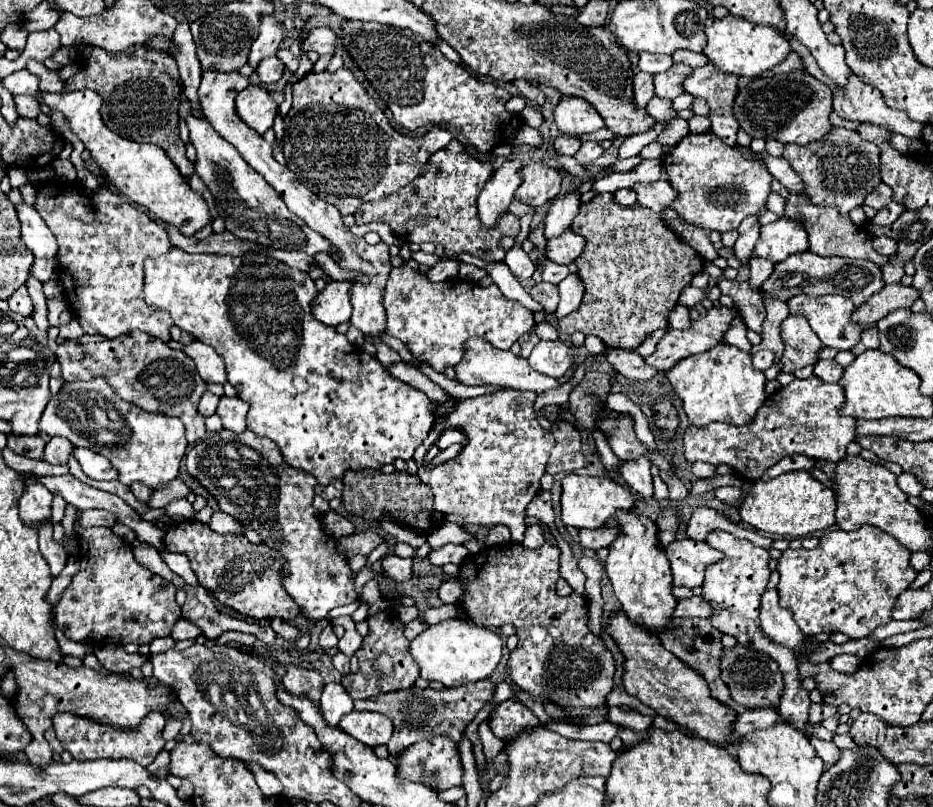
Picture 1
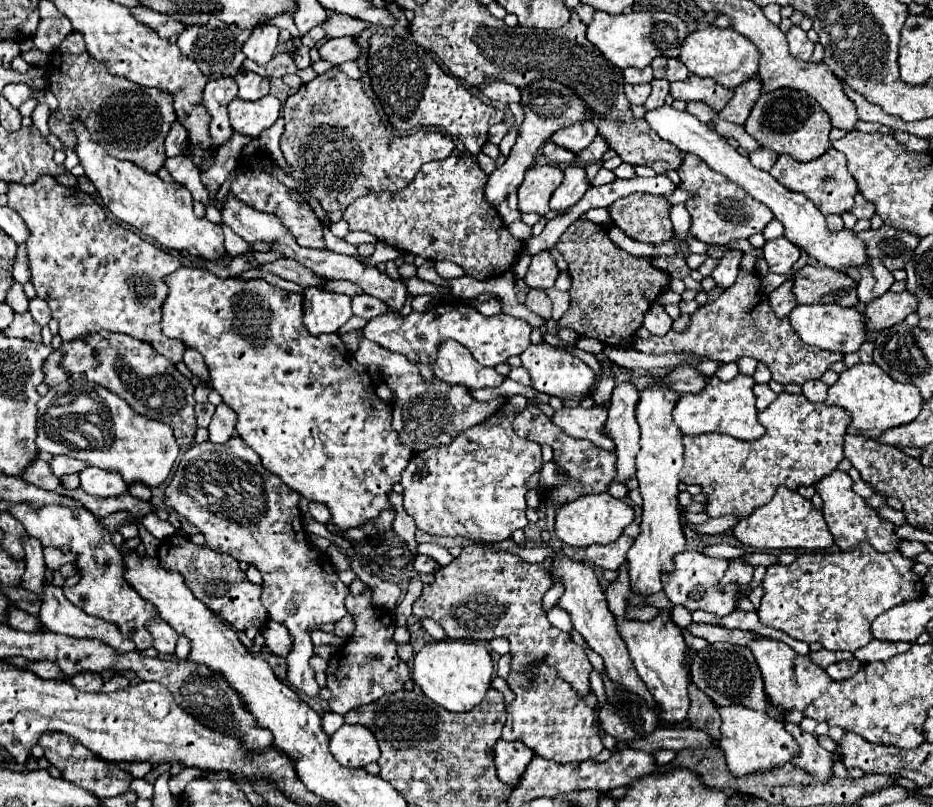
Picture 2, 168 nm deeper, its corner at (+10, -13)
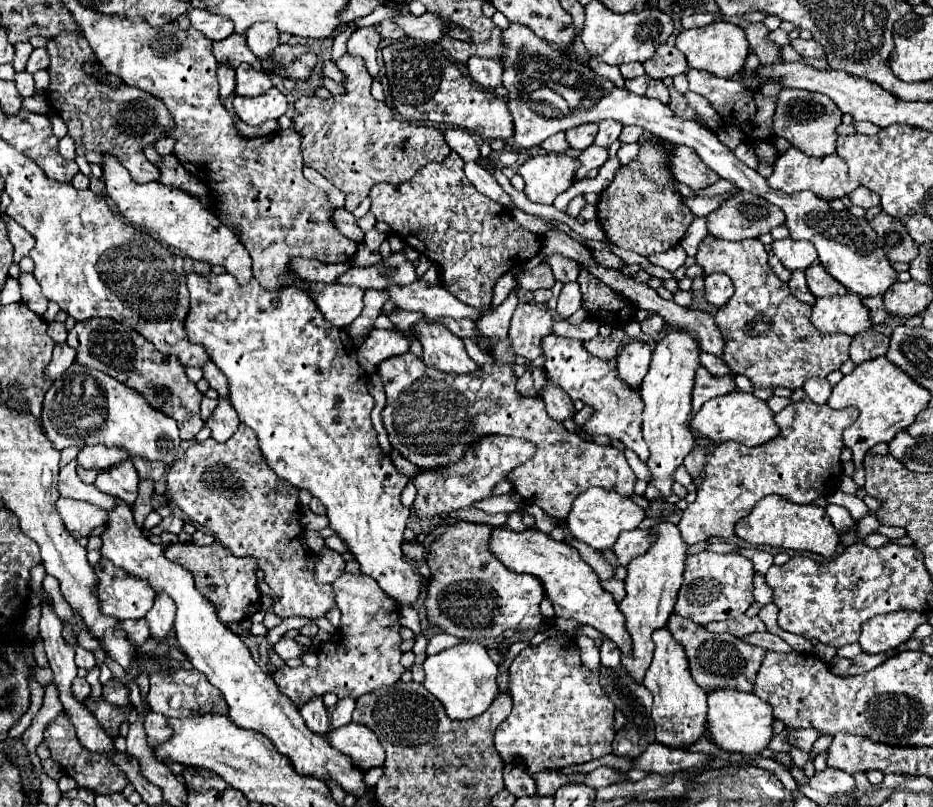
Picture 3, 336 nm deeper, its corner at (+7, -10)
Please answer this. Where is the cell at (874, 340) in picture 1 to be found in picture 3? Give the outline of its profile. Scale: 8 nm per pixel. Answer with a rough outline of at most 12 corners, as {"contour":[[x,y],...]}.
{"contour":[[874,328],[858,332],[850,344],[850,360],[862,364],[884,356],[888,336]]}

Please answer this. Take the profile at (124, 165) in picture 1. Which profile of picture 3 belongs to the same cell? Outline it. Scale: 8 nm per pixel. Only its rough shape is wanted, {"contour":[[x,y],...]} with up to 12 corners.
{"contour":[[104,158],[120,214],[238,284],[252,258],[194,196]]}

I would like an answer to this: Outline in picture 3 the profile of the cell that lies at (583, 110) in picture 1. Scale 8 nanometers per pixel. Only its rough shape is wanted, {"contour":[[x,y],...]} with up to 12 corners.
{"contour":[[582,124],[566,132],[576,150],[592,146],[598,124]]}

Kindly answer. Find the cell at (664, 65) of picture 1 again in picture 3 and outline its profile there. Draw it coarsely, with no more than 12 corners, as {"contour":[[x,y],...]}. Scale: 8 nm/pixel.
{"contour":[[640,62],[622,64],[622,78],[636,78],[644,74]]}

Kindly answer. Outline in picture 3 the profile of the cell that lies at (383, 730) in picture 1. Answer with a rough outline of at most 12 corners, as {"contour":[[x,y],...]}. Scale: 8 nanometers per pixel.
{"contour":[[350,722],[330,744],[364,772],[384,764],[374,732]]}

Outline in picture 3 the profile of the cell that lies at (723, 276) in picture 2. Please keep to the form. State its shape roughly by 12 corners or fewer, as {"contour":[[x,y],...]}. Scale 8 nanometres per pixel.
{"contour":[[726,274],[704,278],[704,296],[714,308],[724,308],[734,294]]}

